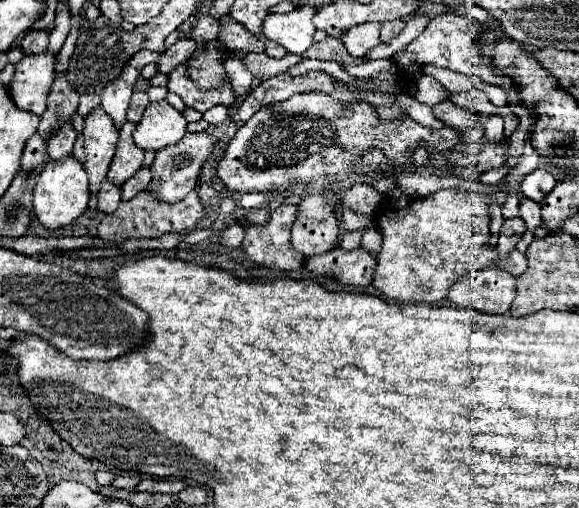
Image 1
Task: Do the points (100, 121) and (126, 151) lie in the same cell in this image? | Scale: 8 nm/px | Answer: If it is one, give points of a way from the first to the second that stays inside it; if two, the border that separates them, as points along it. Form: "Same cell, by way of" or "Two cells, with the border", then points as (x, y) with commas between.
Two cells, with the border (107, 181), (107, 173), (110, 164), (114, 159), (116, 146), (119, 140), (119, 131)

